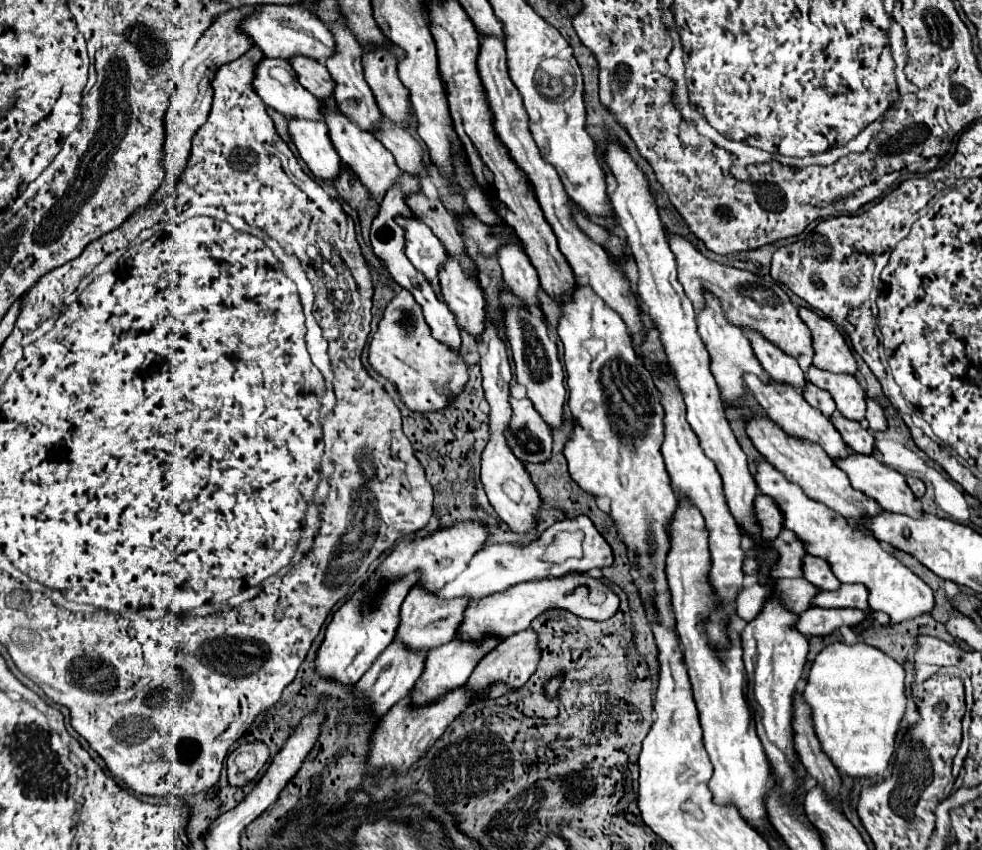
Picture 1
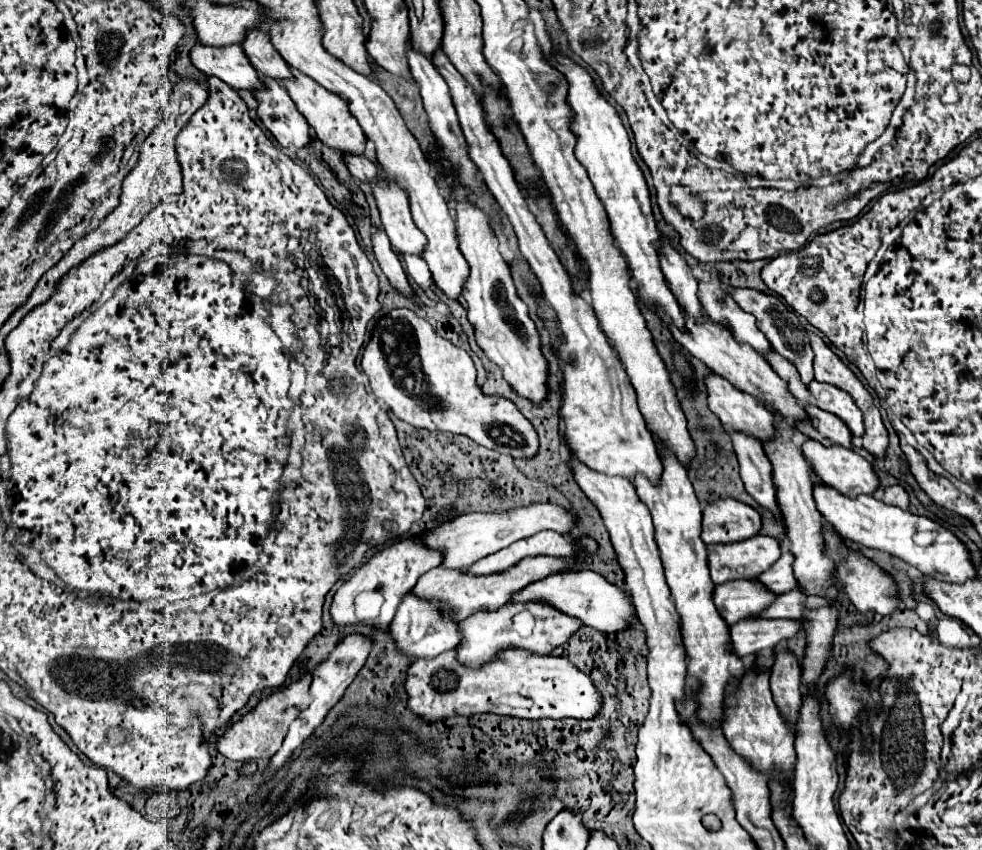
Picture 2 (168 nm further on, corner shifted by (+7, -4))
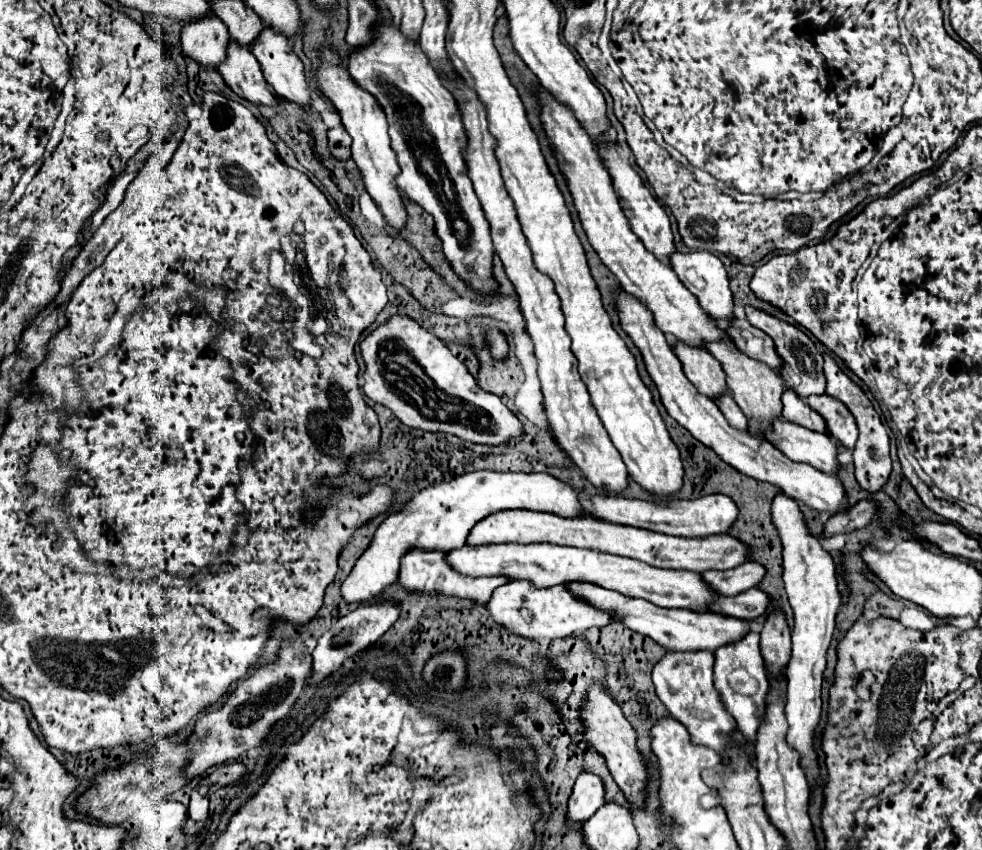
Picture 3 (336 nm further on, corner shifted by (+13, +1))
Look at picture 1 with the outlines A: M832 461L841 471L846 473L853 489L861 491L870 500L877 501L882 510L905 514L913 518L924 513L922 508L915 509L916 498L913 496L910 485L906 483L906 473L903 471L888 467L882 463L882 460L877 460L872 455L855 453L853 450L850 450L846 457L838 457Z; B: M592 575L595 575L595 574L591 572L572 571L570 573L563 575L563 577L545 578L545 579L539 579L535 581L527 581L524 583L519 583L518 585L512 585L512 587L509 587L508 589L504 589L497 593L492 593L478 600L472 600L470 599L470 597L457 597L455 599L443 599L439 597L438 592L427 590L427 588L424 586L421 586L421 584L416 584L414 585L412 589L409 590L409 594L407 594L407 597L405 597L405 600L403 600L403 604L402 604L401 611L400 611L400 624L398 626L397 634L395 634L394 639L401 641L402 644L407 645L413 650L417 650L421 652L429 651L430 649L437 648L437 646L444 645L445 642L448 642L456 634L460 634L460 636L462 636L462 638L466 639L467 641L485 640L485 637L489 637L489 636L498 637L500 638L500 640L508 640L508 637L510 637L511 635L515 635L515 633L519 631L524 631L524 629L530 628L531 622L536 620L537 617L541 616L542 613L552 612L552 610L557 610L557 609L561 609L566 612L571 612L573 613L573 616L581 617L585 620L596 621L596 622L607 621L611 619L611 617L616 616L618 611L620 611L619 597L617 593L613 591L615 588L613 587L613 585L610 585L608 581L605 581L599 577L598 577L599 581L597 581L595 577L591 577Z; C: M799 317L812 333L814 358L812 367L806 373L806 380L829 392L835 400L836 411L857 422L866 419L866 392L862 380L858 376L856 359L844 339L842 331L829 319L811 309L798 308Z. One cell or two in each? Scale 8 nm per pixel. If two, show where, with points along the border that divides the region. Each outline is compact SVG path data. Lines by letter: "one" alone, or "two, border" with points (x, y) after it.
A: one
B: two, border (472, 600), (463, 613), (462, 621), (457, 630), (458, 633)
C: two, border (812, 366), (814, 365), (831, 372), (845, 372), (857, 376)

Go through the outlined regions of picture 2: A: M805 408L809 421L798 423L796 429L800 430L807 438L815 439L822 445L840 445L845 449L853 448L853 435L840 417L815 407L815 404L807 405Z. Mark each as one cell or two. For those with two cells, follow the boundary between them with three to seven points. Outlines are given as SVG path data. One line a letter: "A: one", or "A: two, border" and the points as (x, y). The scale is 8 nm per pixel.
A: one

